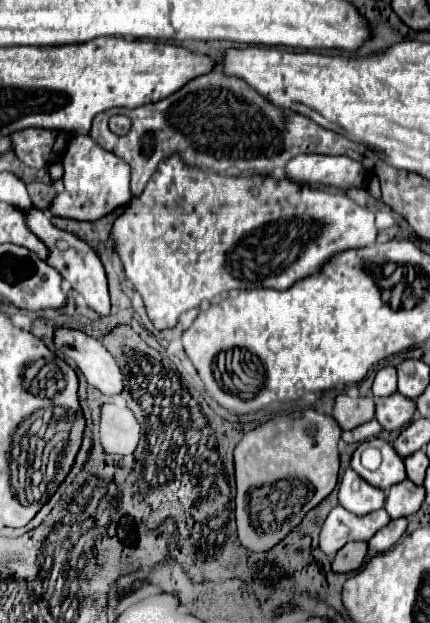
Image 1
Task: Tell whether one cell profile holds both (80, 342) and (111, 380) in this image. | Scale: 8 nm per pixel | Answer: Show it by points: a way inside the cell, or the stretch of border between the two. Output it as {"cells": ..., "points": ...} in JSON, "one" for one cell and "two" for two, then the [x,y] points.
{"cells":"one","points":[[96,359]]}

